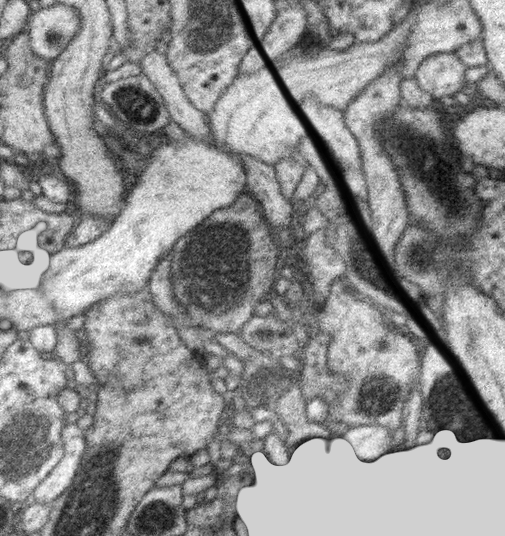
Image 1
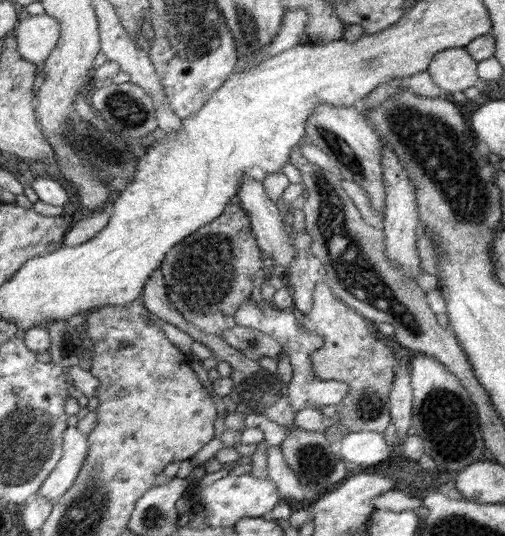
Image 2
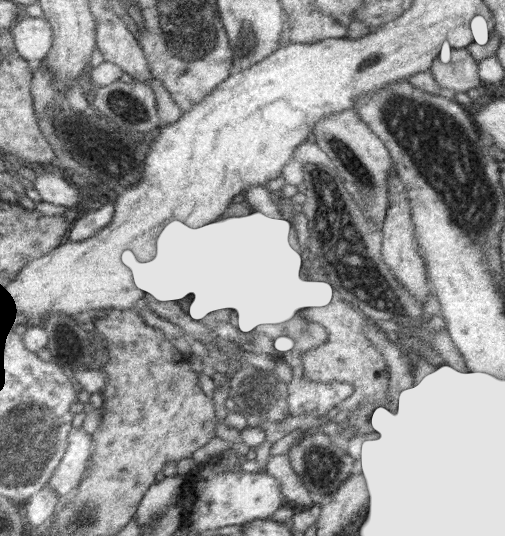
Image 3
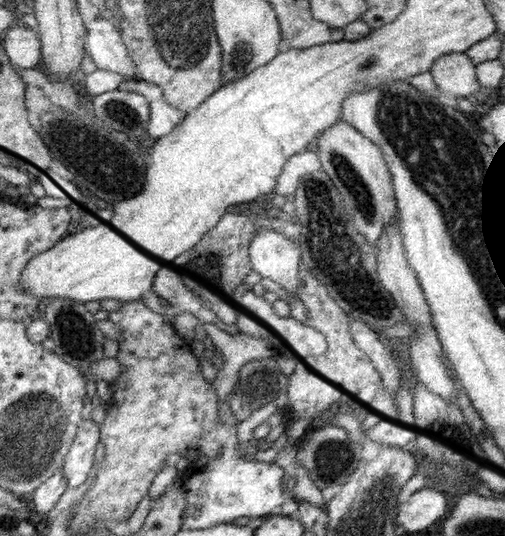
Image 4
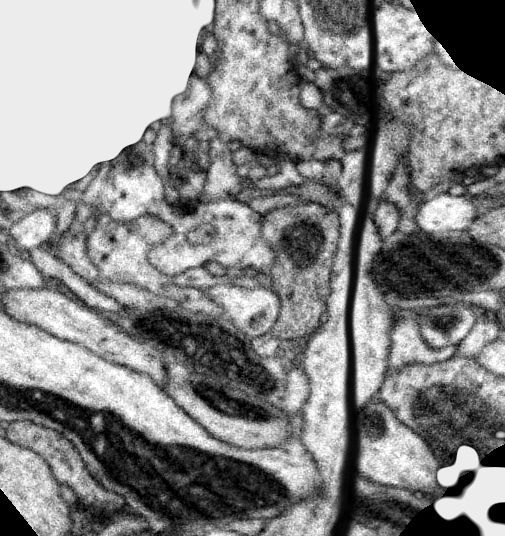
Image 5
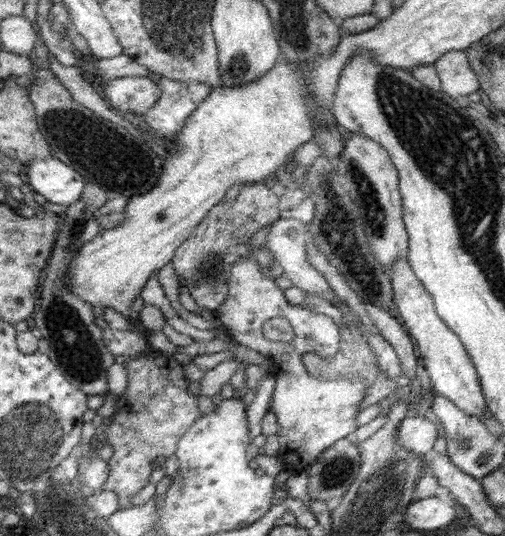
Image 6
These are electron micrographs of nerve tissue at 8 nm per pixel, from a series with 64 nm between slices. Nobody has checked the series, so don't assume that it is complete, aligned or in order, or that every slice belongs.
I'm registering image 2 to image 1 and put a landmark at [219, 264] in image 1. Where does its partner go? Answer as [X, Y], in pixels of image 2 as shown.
[205, 273]

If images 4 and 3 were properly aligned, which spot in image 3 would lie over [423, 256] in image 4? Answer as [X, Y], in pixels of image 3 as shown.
[428, 247]

